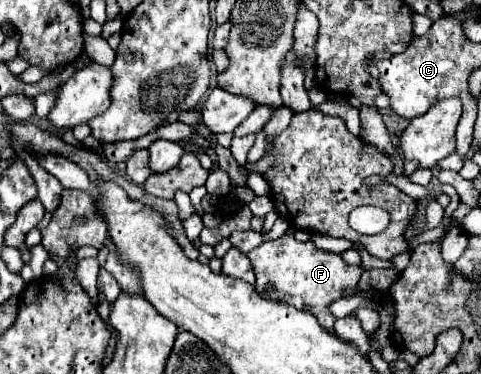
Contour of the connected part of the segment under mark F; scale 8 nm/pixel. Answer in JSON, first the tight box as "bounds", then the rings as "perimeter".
{"bounds":[247,228,363,332],"perimeter":[[[289,228],[287,234],[283,234],[281,238],[267,240],[261,246],[257,246],[251,254],[247,254],[257,278],[255,290],[259,292],[259,296],[267,300],[275,300],[311,312],[323,328],[333,332],[335,318],[329,312],[329,304],[333,300],[339,300],[345,290],[355,290],[363,270],[359,266],[343,262],[339,254],[319,250],[311,240],[309,242],[295,240],[293,234],[295,230]]]}

